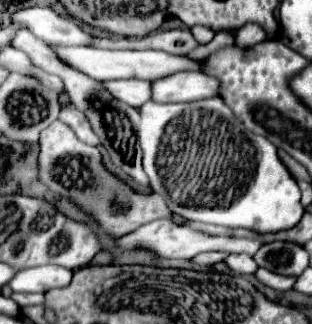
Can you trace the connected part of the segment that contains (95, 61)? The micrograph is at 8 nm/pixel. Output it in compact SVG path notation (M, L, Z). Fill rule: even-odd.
M50 47L56 57L62 57L66 65L72 65L74 69L80 69L84 75L106 81L106 79L146 79L154 81L178 71L200 71L200 61L194 63L188 57L182 55L170 55L164 51L108 51L108 49L96 49L96 47Z

